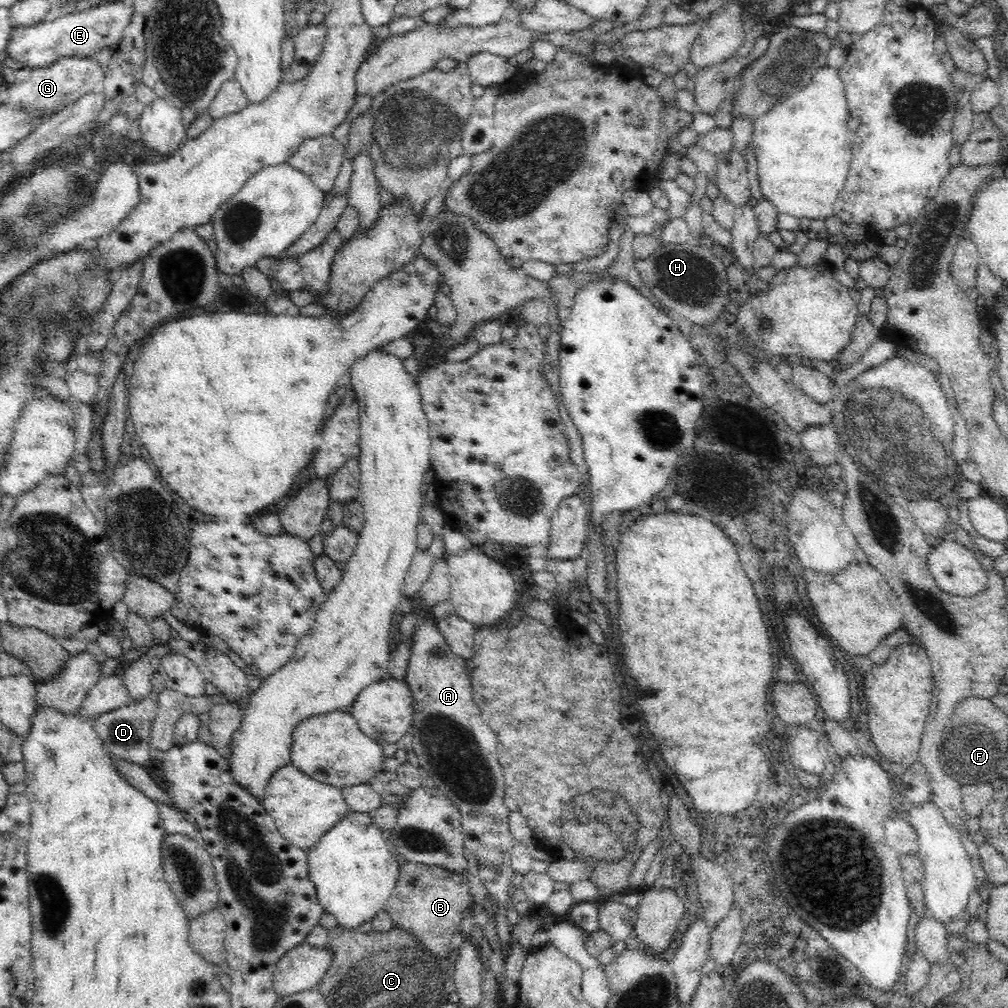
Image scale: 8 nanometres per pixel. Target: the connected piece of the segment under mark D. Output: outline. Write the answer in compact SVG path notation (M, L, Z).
M152 695L142 698L139 701L130 701L130 704L121 706L116 710L99 714L94 722L97 736L103 741L108 752L120 759L130 762L147 765L150 763L153 753L150 752L150 728L156 718L157 701Z

